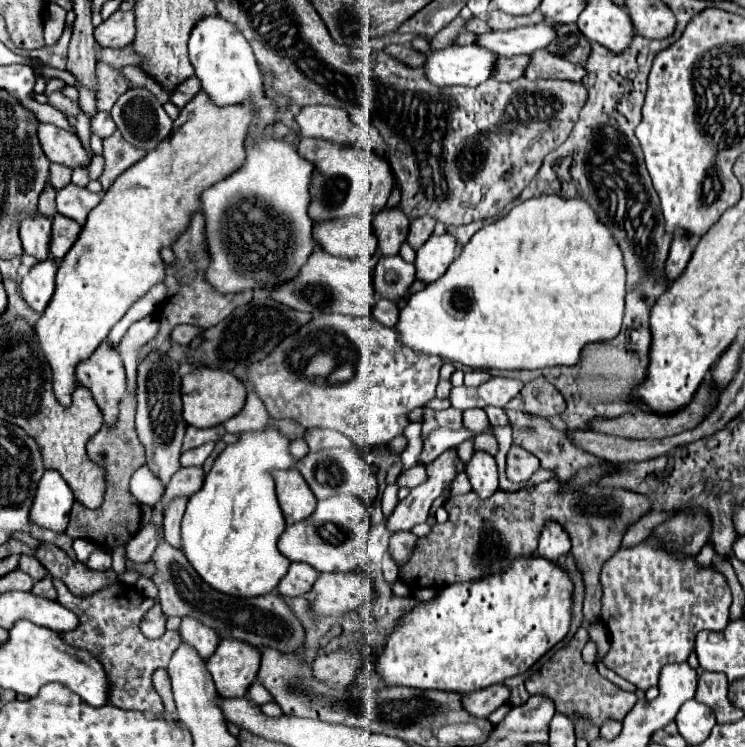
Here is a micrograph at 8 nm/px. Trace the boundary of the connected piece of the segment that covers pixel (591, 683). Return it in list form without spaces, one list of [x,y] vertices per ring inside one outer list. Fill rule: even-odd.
[[[578,628],[574,638],[564,648],[560,648],[536,674],[532,674],[526,680],[526,690],[530,694],[540,694],[540,696],[552,698],[556,704],[556,710],[568,714],[570,718],[574,718],[574,712],[580,712],[582,716],[592,718],[598,726],[606,718],[624,720],[624,716],[632,710],[632,706],[636,704],[638,698],[634,692],[626,692],[626,690],[618,688],[616,684],[612,684],[610,680],[606,680],[604,676],[600,676],[596,666],[588,666],[582,660],[580,652],[586,642],[588,642],[588,632],[584,628]]]

